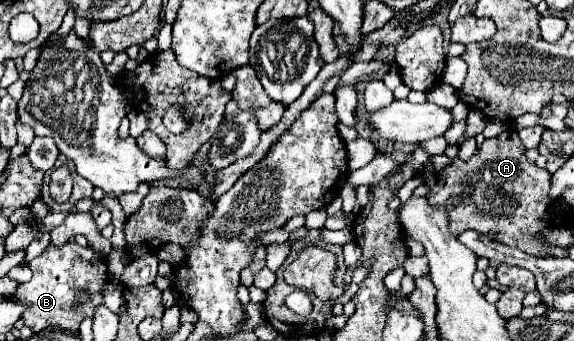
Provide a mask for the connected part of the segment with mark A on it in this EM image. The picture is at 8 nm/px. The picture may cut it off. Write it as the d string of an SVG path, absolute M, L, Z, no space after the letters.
M516 130L502 132L496 138L490 138L484 142L484 146L470 158L470 160L458 160L458 158L446 158L446 156L432 156L420 170L424 184L432 188L428 194L430 204L444 204L450 196L462 196L462 204L450 212L450 232L454 236L460 236L464 230L476 230L478 234L488 236L494 242L502 242L508 246L518 246L530 256L544 256L542 244L538 236L546 228L546 210L550 210L550 172L544 168L538 168L534 162L526 158L526 148L522 146Z

